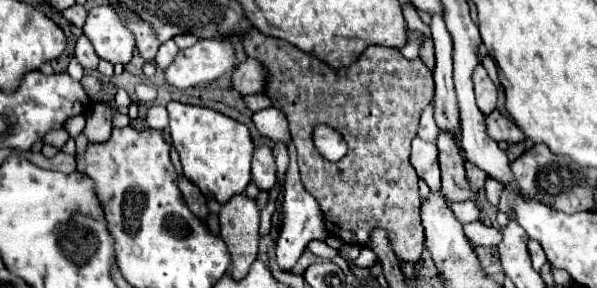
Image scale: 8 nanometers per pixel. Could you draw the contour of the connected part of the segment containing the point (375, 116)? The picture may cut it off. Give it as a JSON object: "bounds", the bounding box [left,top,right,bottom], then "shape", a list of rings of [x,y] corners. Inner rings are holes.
{"bounds":[243,29,433,261],"shape":[[[257,29],[245,31],[243,45],[249,57],[259,59],[269,69],[267,95],[273,99],[273,105],[281,109],[289,121],[291,137],[299,153],[301,181],[305,189],[319,201],[321,211],[325,213],[325,225],[329,235],[341,237],[347,243],[367,243],[371,229],[383,227],[389,233],[391,247],[401,261],[417,261],[423,251],[423,225],[419,217],[421,197],[417,187],[415,169],[409,163],[411,141],[417,137],[419,115],[433,99],[433,73],[421,63],[421,59],[405,59],[399,49],[371,45],[367,47],[357,61],[347,67],[333,69],[325,61],[297,49],[287,41],[279,41],[259,33]],[[317,125],[327,125],[335,129],[347,143],[347,155],[331,163],[327,161],[313,143],[313,129]]]}

